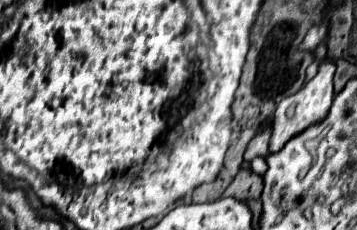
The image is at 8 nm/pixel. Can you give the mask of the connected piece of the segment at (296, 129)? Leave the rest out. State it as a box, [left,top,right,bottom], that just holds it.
[270,59,336,153]

